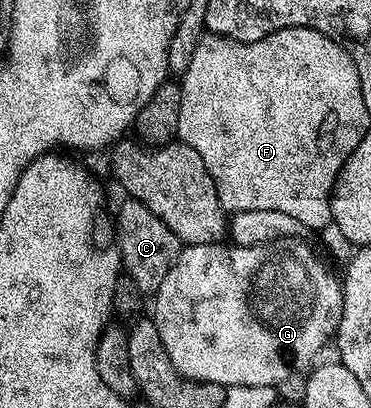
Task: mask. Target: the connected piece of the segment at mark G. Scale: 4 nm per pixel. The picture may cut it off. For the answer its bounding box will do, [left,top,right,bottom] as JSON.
[151,236,345,388]

